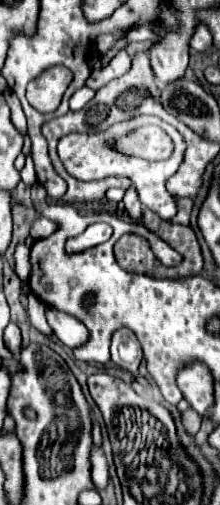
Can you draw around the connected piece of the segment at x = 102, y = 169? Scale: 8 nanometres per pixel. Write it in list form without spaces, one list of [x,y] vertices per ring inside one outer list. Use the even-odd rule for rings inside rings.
[[[138,115],[138,117],[132,117],[128,121],[122,121],[122,123],[116,123],[112,125],[110,129],[98,133],[98,143],[94,143],[94,133],[70,133],[66,137],[60,139],[58,143],[58,155],[66,167],[66,171],[76,177],[76,179],[84,179],[84,181],[94,181],[94,179],[102,179],[102,177],[110,177],[110,175],[116,175],[116,177],[128,177],[132,181],[133,186],[138,191],[140,202],[145,207],[151,209],[157,214],[171,214],[175,216],[177,213],[177,205],[173,196],[166,191],[164,183],[170,175],[176,173],[178,165],[182,163],[182,155],[184,155],[184,139],[182,135],[172,127],[168,125],[166,121],[158,119],[158,117],[148,117],[148,115]],[[142,125],[158,125],[162,127],[168,137],[172,139],[174,143],[174,151],[172,155],[166,159],[166,161],[146,161],[146,159],[134,159],[134,157],[126,157],[126,155],[118,155],[116,151],[112,151],[106,143],[110,139],[116,139],[116,137],[122,137],[126,135],[130,129],[134,127],[142,127]]]

